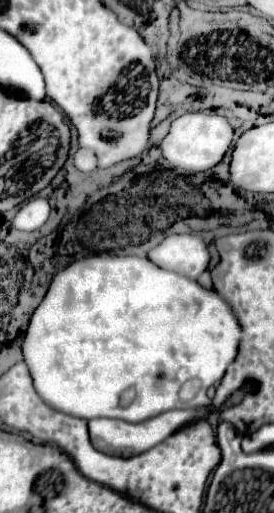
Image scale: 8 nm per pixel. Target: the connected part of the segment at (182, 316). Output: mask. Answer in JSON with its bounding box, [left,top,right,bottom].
[23,253,241,423]

